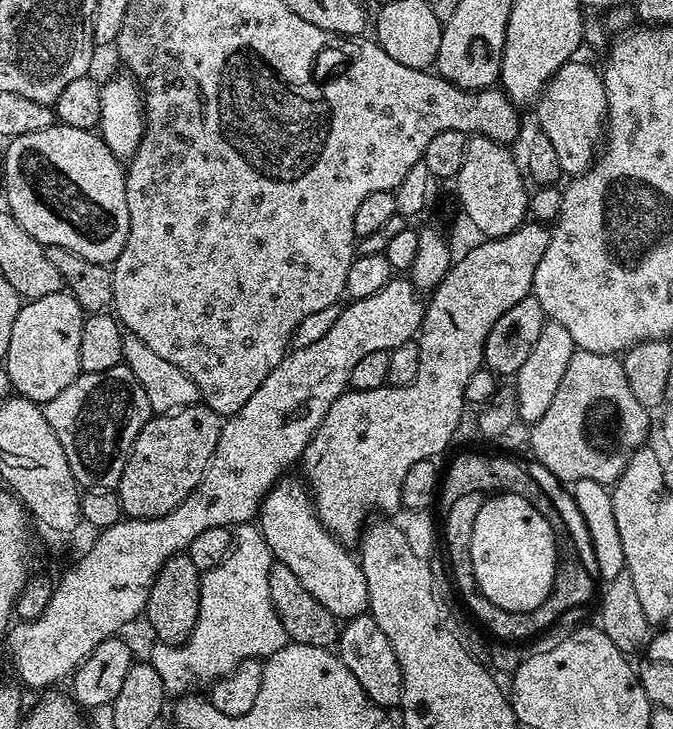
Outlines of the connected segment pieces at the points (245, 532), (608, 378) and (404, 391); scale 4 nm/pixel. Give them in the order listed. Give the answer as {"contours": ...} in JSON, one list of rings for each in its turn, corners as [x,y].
{"contours":[[[[255,523],[242,524],[235,529],[232,549],[228,551],[226,558],[222,558],[218,566],[214,566],[200,577],[198,622],[194,622],[194,630],[188,635],[188,639],[179,646],[153,643],[150,662],[162,677],[165,693],[172,695],[173,692],[173,697],[179,698],[197,690],[207,689],[215,682],[231,677],[244,660],[259,661],[261,658],[273,656],[289,643],[286,630],[274,610],[274,602],[270,602],[270,566],[273,562],[270,546],[266,546],[264,536]]],[[[578,350],[570,358],[570,366],[566,366],[566,374],[562,374],[562,382],[558,382],[558,391],[554,393],[546,414],[542,414],[542,418],[531,425],[532,452],[550,475],[565,480],[569,485],[578,482],[578,478],[590,478],[590,482],[611,486],[616,483],[622,470],[626,470],[633,454],[645,447],[648,416],[649,409],[644,408],[638,398],[634,398],[626,382],[624,365],[616,356]]],[[[525,222],[520,225],[518,230],[506,234],[502,238],[481,239],[479,241],[481,244],[477,248],[470,249],[461,260],[459,258],[451,265],[440,284],[432,289],[427,297],[424,320],[420,324],[418,333],[418,343],[420,345],[418,378],[414,382],[410,382],[410,386],[402,386],[401,388],[385,386],[374,390],[362,390],[361,392],[346,390],[332,403],[330,410],[326,410],[326,418],[322,418],[314,438],[310,438],[310,442],[304,451],[302,465],[304,464],[305,477],[303,476],[303,479],[306,481],[306,488],[310,493],[312,507],[316,510],[317,518],[324,524],[324,529],[331,536],[336,537],[341,544],[352,546],[359,541],[366,527],[366,521],[369,519],[368,512],[376,512],[372,514],[392,514],[388,512],[394,511],[395,508],[399,509],[401,507],[400,499],[402,498],[402,478],[406,478],[406,470],[410,470],[410,466],[414,466],[414,462],[419,460],[431,460],[439,457],[439,452],[451,442],[452,435],[455,434],[456,427],[459,426],[460,419],[464,416],[464,408],[466,409],[466,401],[464,399],[466,382],[470,382],[470,378],[484,363],[484,343],[486,338],[490,334],[494,322],[498,322],[498,318],[502,314],[506,314],[506,310],[510,310],[518,302],[522,302],[522,298],[526,298],[531,293],[534,270],[538,270],[538,262],[542,262],[542,254],[546,254],[546,246],[550,246],[551,237],[551,231],[543,223]]]]}

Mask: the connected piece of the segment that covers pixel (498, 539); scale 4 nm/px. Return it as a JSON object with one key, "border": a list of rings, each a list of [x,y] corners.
{"border":[[[502,492],[492,494],[481,503],[478,519],[474,522],[472,535],[472,569],[476,579],[476,587],[494,606],[502,606],[502,610],[511,612],[529,612],[534,606],[542,606],[546,598],[552,593],[552,583],[556,577],[558,563],[558,537],[556,532],[538,514],[534,506],[530,506],[527,496]]]}

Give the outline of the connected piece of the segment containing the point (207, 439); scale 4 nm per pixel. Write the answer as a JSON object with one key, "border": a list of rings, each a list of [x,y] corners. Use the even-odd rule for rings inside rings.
{"border":[[[203,402],[180,408],[177,412],[153,415],[142,426],[126,458],[118,485],[125,517],[149,520],[170,514],[202,482],[206,466],[218,446],[222,417]]]}

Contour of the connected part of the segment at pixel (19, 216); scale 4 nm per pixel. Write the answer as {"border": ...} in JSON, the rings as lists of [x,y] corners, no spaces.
{"border":[[[59,122],[52,124],[46,130],[34,130],[34,134],[13,136],[7,141],[7,144],[8,149],[4,152],[4,200],[8,203],[5,204],[7,211],[11,212],[12,217],[18,222],[18,226],[22,226],[22,230],[26,230],[26,234],[33,236],[42,245],[62,246],[90,262],[109,266],[115,264],[118,254],[122,254],[122,246],[126,246],[126,234],[130,230],[130,210],[126,206],[126,182],[124,181],[126,168],[121,157],[113,154],[110,146],[106,146],[104,139],[95,131],[66,126]]]}

